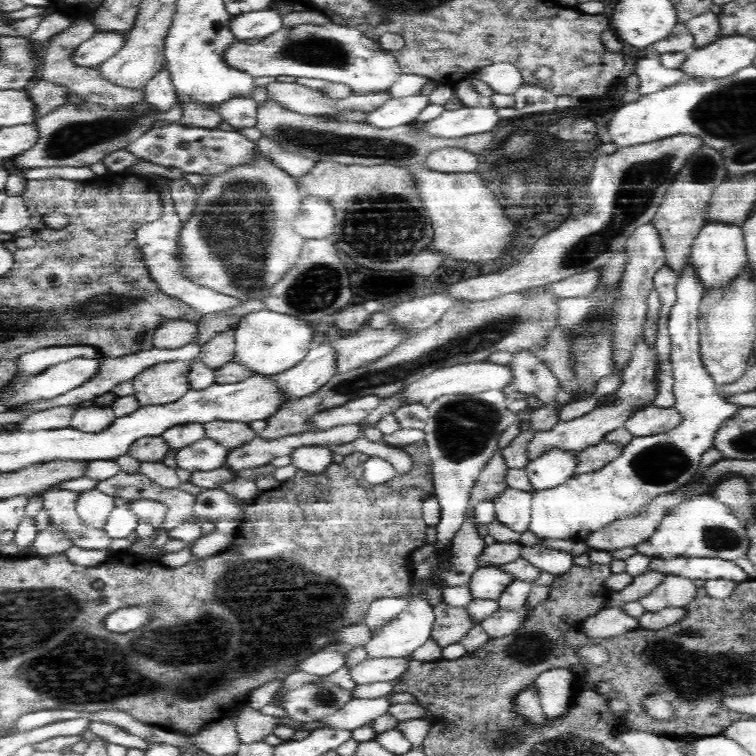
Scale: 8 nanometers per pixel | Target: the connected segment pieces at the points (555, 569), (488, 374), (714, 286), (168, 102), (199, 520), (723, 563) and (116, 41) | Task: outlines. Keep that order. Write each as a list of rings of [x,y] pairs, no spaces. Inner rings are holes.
[[[542,544],[522,546],[520,552],[520,560],[524,560],[528,564],[555,577],[565,575],[575,565],[574,558],[566,550],[546,548]]]
[[[488,359],[485,361],[476,361],[469,366],[452,366],[448,368],[441,368],[435,370],[430,376],[416,381],[410,385],[403,392],[409,398],[408,402],[423,402],[428,404],[432,398],[440,396],[440,394],[462,394],[484,392],[484,391],[503,391],[509,384],[512,384],[515,379],[515,368],[510,364],[496,364],[490,362]]]
[[[706,223],[694,241],[690,262],[690,267],[704,294],[736,284],[749,270],[743,229],[734,225]]]
[[[162,70],[142,90],[145,102],[156,113],[167,113],[174,105],[178,104],[170,76],[166,70]]]
[[[220,488],[203,489],[195,496],[191,516],[184,522],[193,522],[195,526],[202,526],[204,522],[216,522],[223,516],[238,522],[244,516],[244,510],[236,504],[235,497]]]
[[[717,557],[651,558],[648,571],[658,572],[662,576],[682,576],[690,580],[700,578],[707,581],[723,578],[735,583],[750,580],[750,576],[743,567],[734,560],[723,560]]]
[[[94,34],[89,40],[72,49],[69,58],[76,67],[96,68],[107,59],[115,56],[125,44],[126,36],[122,34]]]

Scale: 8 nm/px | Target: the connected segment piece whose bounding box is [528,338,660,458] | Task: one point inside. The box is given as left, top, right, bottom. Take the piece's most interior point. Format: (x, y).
(638, 389)

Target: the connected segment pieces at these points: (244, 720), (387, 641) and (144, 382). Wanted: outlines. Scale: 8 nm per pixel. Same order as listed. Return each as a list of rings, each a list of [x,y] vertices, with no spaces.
[[[248,705],[243,706],[239,710],[238,716],[235,718],[235,727],[238,731],[240,740],[242,742],[252,742],[252,740],[264,740],[266,736],[272,734],[272,728],[276,724],[290,724],[295,730],[305,729],[314,730],[314,728],[322,728],[322,723],[318,721],[311,722],[310,724],[296,724],[294,720],[286,717],[274,717],[268,714],[262,714],[256,708]]]
[[[420,592],[407,598],[406,609],[386,628],[372,633],[364,646],[369,656],[406,656],[432,637],[437,623],[434,608]]]
[[[168,360],[152,364],[131,380],[133,395],[142,406],[168,404],[182,398],[189,390],[193,360]]]

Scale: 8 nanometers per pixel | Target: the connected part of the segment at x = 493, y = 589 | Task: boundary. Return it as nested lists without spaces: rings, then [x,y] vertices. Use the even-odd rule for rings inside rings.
[[[478,566],[469,580],[474,598],[499,598],[515,576],[501,566]]]

